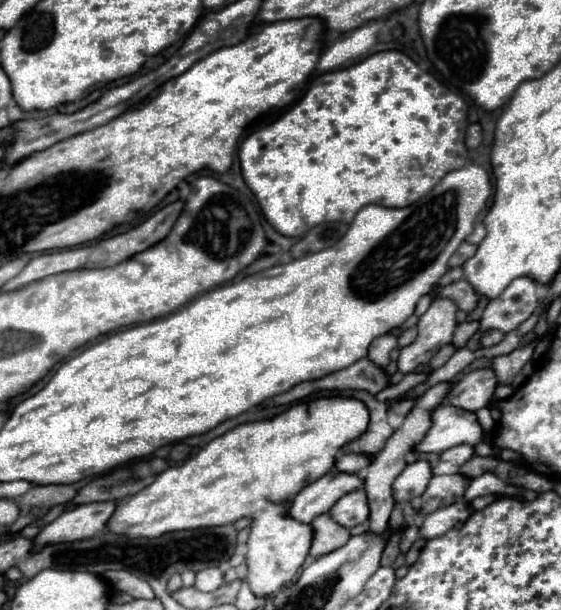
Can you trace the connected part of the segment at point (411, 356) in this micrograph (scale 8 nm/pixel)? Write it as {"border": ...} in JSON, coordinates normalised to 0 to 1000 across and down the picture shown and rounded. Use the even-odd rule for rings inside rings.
{"border":[[[777,489],[763,511],[745,528],[745,554],[738,564],[713,574],[709,607],[727,613],[738,610],[745,597],[763,597],[766,587],[791,564],[806,561],[813,541],[816,502],[799,489]]]}

